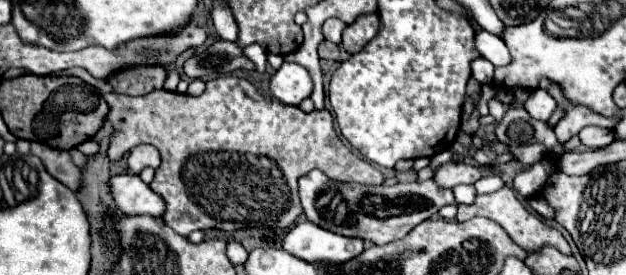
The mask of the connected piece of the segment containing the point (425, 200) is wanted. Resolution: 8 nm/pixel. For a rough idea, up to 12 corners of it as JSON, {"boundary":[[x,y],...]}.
{"boundary":[[314,169],[306,217],[386,245],[454,203],[434,179],[372,187]]}

